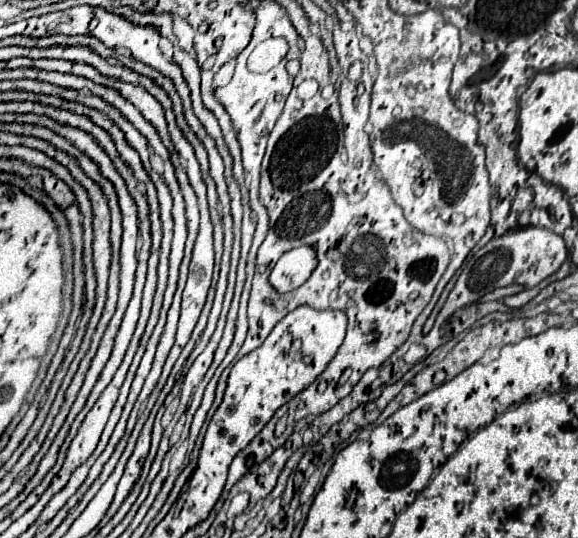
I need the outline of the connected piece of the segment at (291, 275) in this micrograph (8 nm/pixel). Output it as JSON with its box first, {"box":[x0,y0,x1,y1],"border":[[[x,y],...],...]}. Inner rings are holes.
{"box":[268,245,318,293],"border":[[[300,245],[296,249],[286,251],[278,263],[274,265],[268,281],[278,293],[294,291],[298,285],[310,279],[310,273],[316,269],[318,259],[314,253],[314,245]]]}

